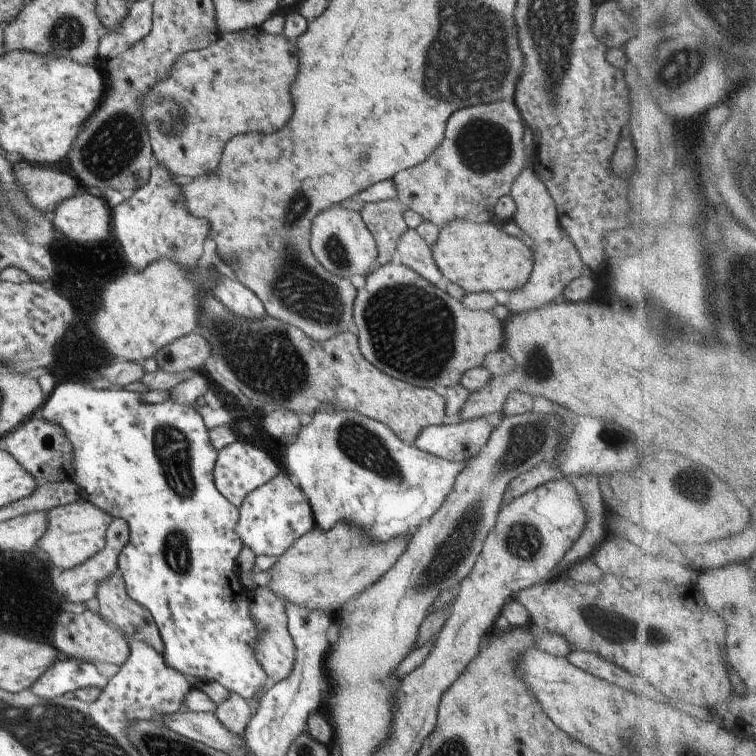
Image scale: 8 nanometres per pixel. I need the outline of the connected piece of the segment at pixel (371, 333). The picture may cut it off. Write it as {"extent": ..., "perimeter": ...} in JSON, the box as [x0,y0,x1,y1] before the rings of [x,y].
{"extent":[353,261,504,388],"perimeter":[[[394,261],[386,263],[374,268],[365,279],[366,285],[357,290],[353,306],[359,350],[370,364],[392,378],[418,388],[448,388],[458,384],[467,370],[482,367],[488,354],[504,348],[504,324],[494,312],[468,310],[463,303],[407,266]]]}

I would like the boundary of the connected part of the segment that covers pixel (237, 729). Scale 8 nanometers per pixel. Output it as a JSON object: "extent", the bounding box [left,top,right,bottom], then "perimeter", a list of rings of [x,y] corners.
{"extent":[214,692,253,736],"perimeter":[[[229,692],[228,698],[217,705],[214,714],[226,730],[230,730],[236,736],[242,736],[245,734],[253,711],[252,705],[246,698],[242,698],[238,692]]]}

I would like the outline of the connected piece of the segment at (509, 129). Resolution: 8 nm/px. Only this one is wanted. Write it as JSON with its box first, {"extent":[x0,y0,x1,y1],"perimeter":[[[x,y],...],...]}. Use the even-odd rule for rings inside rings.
{"extent":[391,99,529,230],"perimeter":[[[510,99],[455,110],[447,117],[445,136],[436,150],[424,162],[401,170],[391,178],[398,190],[398,200],[418,212],[434,230],[458,218],[490,223],[495,214],[493,206],[502,196],[509,194],[514,181],[529,164],[524,150],[524,125],[515,101]]]}

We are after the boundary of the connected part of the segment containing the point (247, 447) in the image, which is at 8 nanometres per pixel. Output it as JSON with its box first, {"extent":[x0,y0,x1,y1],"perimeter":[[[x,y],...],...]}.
{"extent":[214,438,280,508],"perimeter":[[[242,438],[221,448],[214,465],[214,482],[218,492],[238,508],[250,492],[264,486],[278,474],[280,466],[266,452]]]}

